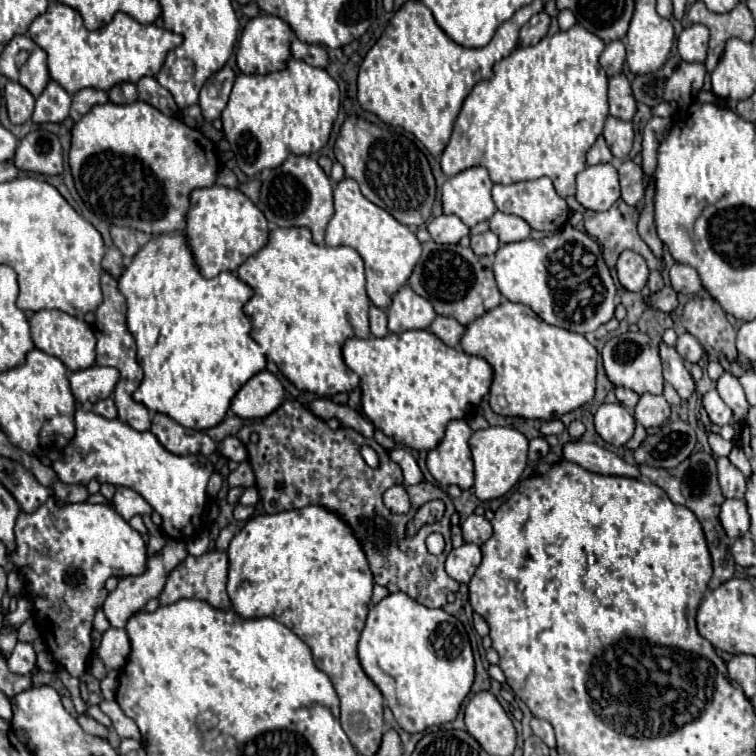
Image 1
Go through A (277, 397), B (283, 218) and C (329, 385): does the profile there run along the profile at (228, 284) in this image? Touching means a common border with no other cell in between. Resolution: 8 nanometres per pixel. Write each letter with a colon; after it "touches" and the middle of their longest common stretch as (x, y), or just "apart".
A: touches (243, 385)
B: apart
C: touches (248, 317)

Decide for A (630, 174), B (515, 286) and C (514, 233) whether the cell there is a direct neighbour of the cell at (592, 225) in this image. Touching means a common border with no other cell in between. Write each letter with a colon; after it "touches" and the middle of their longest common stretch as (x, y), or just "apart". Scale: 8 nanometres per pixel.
A: touches (627, 203)
B: touches (600, 250)
C: apart

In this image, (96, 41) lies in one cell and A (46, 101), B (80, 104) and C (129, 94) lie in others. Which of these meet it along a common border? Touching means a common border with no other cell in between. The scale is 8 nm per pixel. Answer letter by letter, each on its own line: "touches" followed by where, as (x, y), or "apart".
A: touches (61, 86)
B: touches (90, 87)
C: touches (121, 82)

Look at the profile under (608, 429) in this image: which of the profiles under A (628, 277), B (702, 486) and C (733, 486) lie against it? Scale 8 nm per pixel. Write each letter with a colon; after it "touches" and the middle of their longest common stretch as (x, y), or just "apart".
A: apart
B: apart
C: apart

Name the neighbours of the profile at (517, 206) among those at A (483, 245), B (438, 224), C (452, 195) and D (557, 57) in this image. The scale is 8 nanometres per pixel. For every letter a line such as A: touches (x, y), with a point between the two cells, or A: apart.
A: apart
B: apart
C: touches (492, 197)
D: touches (534, 179)

